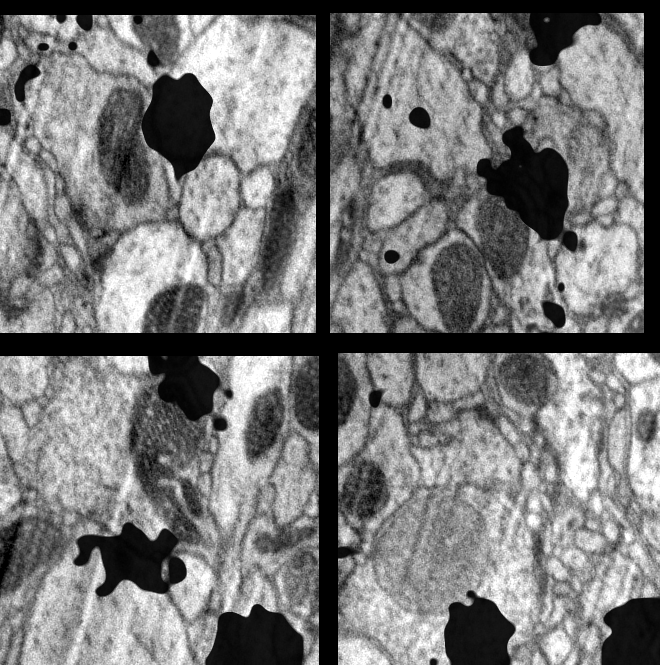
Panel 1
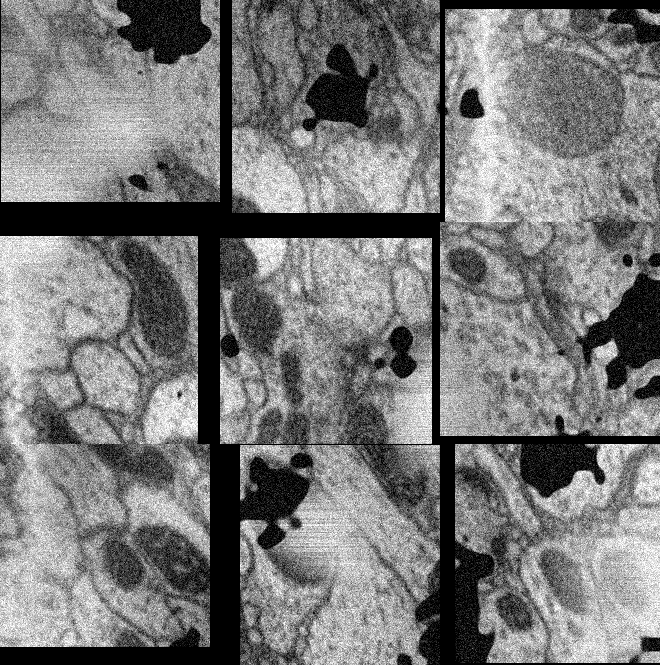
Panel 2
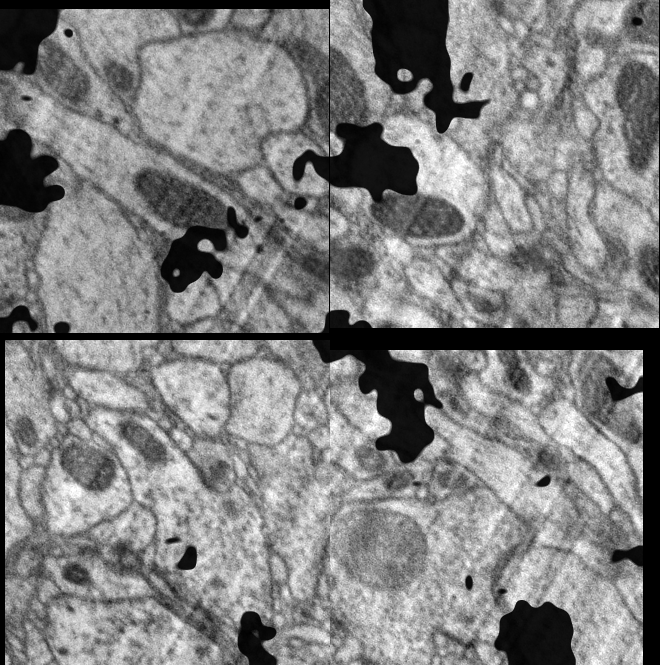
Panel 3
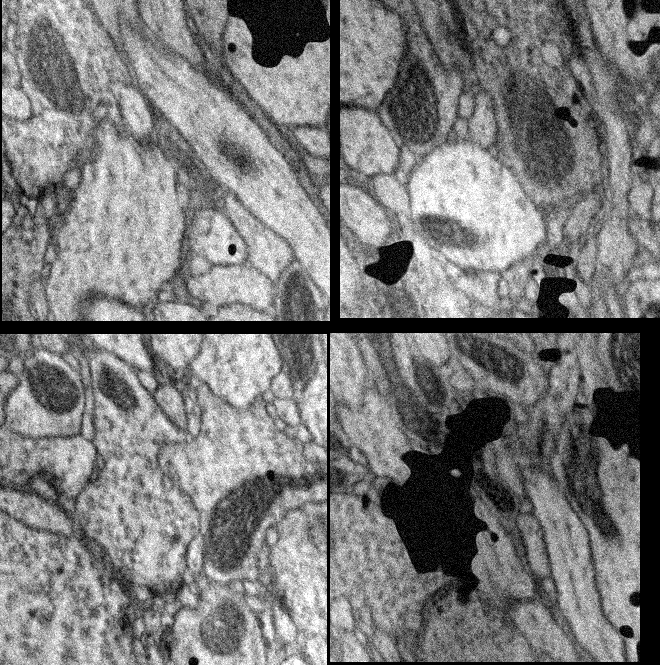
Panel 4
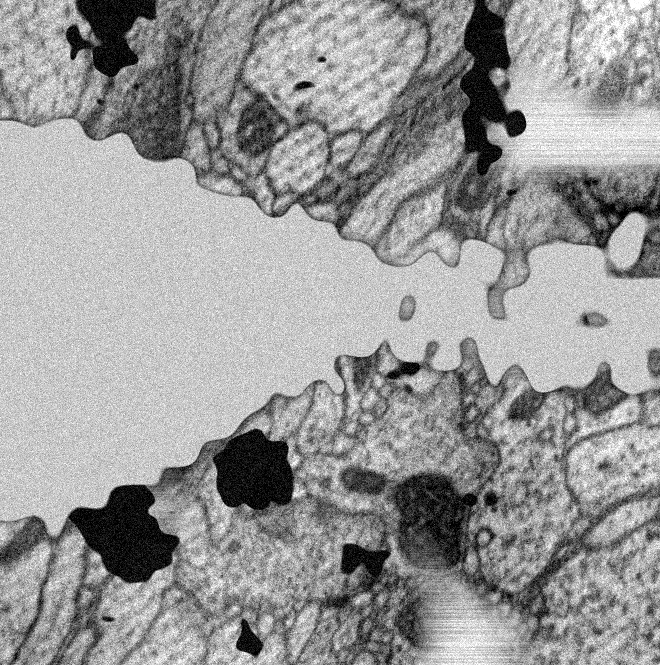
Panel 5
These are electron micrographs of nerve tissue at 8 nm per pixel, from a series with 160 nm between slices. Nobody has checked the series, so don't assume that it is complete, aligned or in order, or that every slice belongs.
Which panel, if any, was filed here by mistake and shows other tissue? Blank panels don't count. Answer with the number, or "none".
none

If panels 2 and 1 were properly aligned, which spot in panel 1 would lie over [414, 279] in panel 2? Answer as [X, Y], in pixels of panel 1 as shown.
[17, 460]

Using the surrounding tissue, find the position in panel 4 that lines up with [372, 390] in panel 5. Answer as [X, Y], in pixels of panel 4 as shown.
[283, 391]

